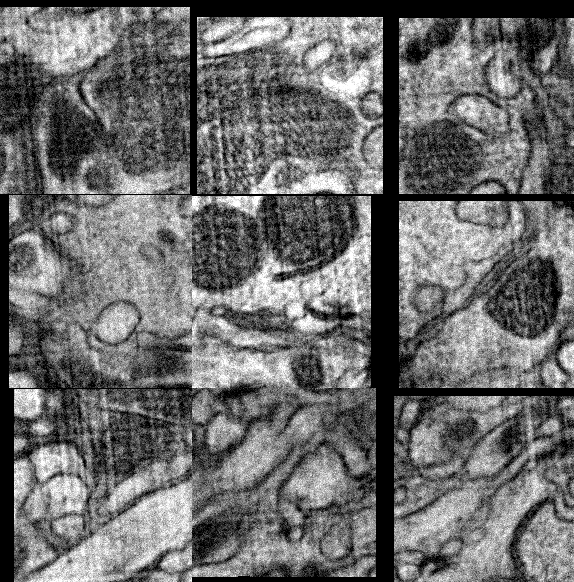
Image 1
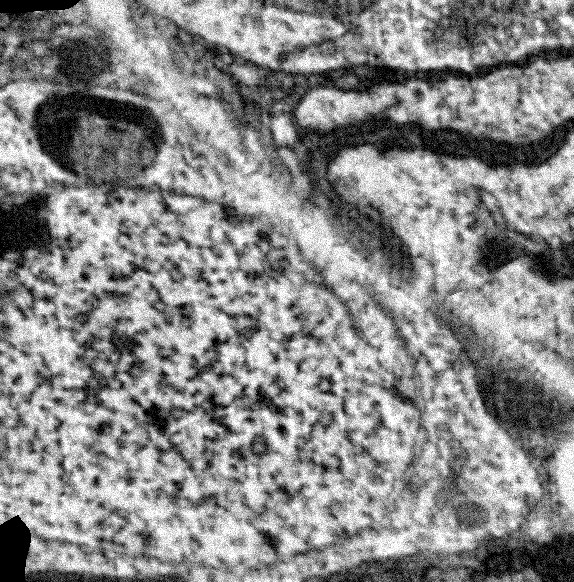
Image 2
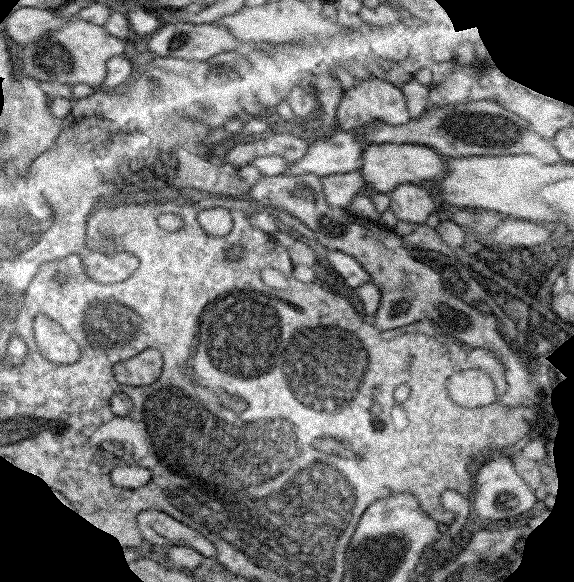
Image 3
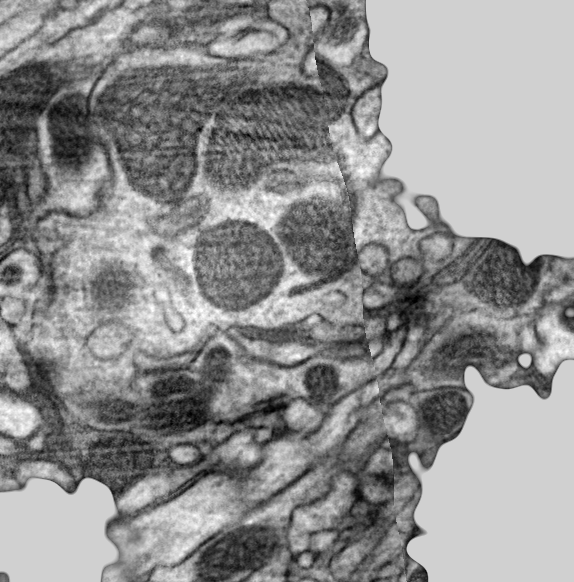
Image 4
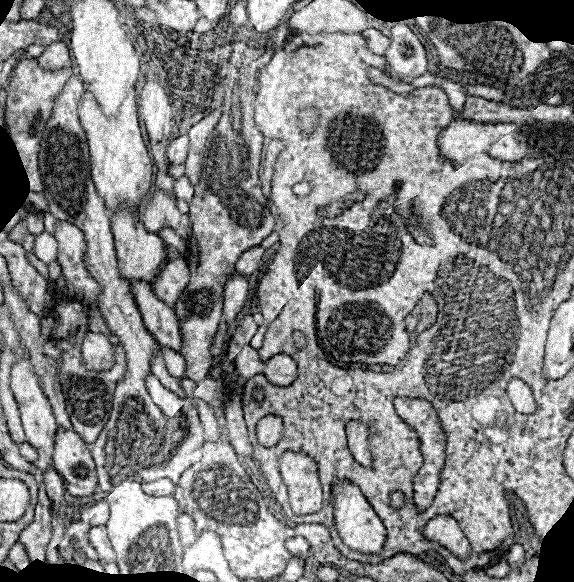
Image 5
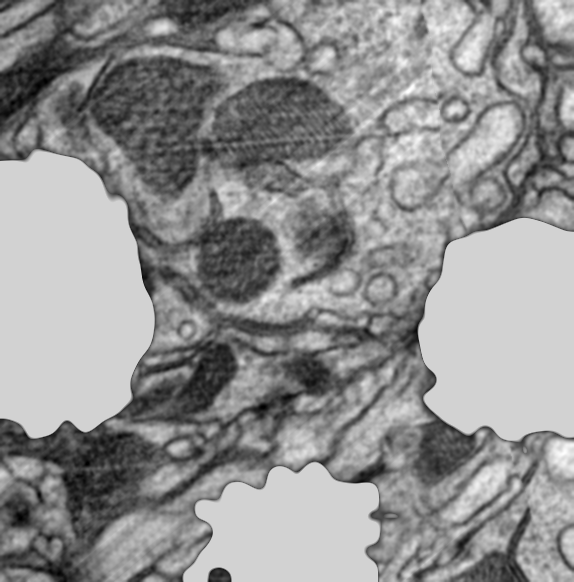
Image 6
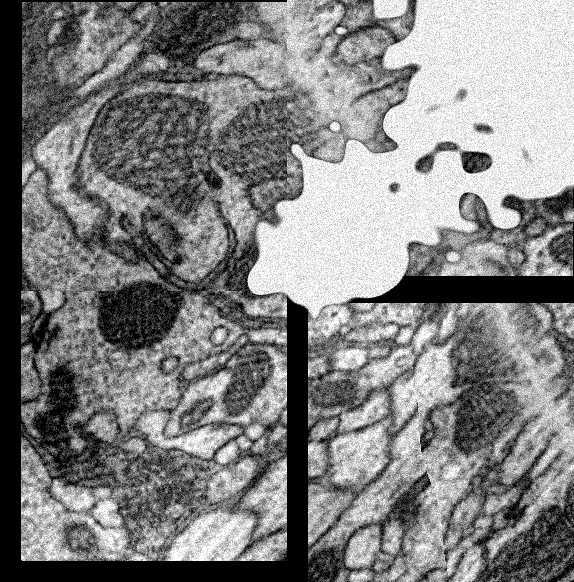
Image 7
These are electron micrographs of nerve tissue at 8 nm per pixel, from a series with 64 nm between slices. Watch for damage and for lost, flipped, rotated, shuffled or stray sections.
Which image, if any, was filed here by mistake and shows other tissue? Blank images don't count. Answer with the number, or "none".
2

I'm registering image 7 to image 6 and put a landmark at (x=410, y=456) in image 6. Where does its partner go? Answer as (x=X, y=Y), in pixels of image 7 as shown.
(x=451, y=426)

